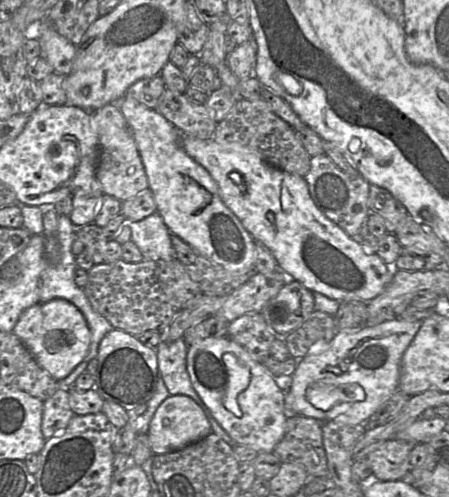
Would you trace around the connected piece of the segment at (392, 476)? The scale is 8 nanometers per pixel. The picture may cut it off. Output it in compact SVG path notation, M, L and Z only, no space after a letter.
M391 439L367 455L373 475L379 481L402 480L411 470L409 460L413 444Z

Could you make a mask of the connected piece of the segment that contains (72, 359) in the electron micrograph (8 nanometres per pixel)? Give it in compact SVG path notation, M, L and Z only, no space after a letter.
M60 298L26 309L20 315L13 334L21 340L37 364L55 380L67 377L83 361L91 343L91 331L82 312Z

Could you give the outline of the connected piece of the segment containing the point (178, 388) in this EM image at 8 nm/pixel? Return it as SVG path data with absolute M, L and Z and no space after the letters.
M183 338L173 342L161 341L156 347L159 376L162 377L170 395L185 395L192 398L203 410L210 422L212 432L221 437L232 448L237 444L217 423L209 408L192 386L187 371L188 345Z

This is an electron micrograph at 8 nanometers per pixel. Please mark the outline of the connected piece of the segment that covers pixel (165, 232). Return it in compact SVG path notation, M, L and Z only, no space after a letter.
M153 213L139 221L132 221L131 241L135 243L145 260L170 261L176 258L171 245L170 231L159 213Z

